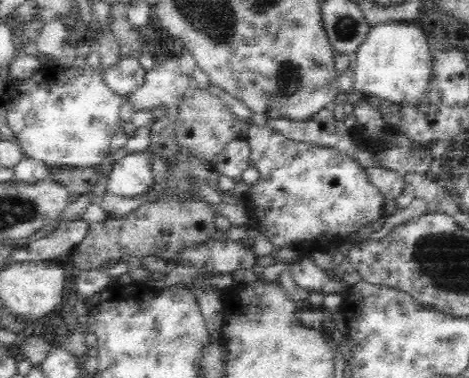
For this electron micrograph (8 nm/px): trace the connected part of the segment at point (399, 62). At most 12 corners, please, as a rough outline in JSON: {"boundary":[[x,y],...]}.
{"boundary":[[412,20],[369,26],[353,90],[413,102],[430,50]]}

